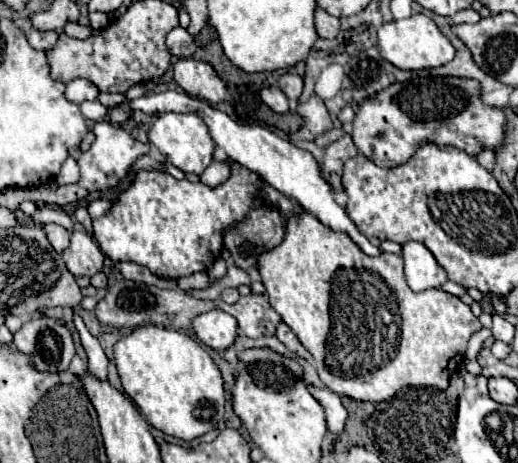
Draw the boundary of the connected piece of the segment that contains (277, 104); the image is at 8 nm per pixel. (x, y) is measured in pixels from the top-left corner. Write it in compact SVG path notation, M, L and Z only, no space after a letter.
M263 87L261 89L261 99L275 111L275 113L289 113L289 105L287 105L287 97L281 93L281 89L273 87Z

